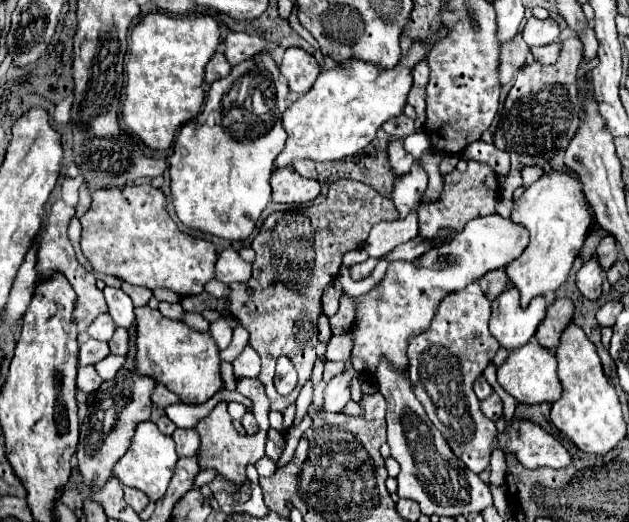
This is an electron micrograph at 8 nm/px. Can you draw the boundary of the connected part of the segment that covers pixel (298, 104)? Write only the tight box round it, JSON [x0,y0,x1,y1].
[274,28,446,168]

